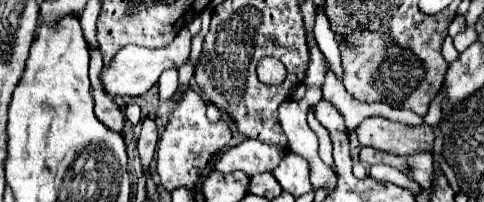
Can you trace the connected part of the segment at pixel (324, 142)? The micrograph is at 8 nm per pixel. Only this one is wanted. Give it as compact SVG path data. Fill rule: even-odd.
M313 107L308 111L307 121L309 126L316 132L319 141L318 154L321 160L328 165L336 174L336 166L332 156L332 142L328 130L323 127L315 117Z

